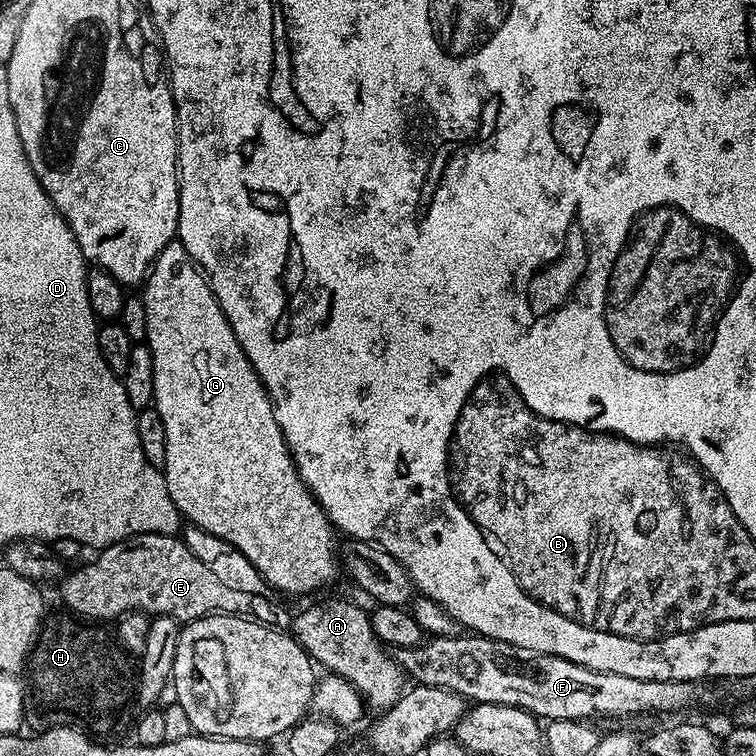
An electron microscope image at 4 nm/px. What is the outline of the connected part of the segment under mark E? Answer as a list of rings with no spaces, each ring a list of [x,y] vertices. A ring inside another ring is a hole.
[[[157,532],[132,536],[129,540],[120,540],[107,548],[97,551],[89,564],[81,563],[67,573],[59,581],[60,596],[64,599],[63,607],[77,616],[86,616],[93,622],[115,621],[128,612],[147,612],[149,617],[173,616],[178,622],[201,620],[204,616],[242,616],[245,620],[257,620],[259,624],[267,624],[277,630],[289,627],[290,613],[280,604],[275,604],[268,596],[245,594],[242,590],[234,590],[214,570],[210,570],[203,562],[198,562],[194,554],[184,545],[183,539],[176,536],[163,536]]]

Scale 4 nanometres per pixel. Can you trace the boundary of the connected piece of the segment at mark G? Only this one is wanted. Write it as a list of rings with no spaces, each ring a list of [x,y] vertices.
[[[173,242],[158,254],[158,258],[152,263],[148,275],[143,281],[142,299],[146,312],[146,343],[152,361],[154,362],[154,407],[156,413],[162,418],[162,426],[166,426],[166,462],[163,466],[164,481],[170,490],[170,498],[174,498],[174,506],[180,511],[181,517],[188,524],[197,524],[202,530],[230,542],[258,571],[264,575],[264,580],[273,589],[280,592],[289,592],[292,596],[300,596],[303,592],[316,592],[323,584],[328,584],[338,572],[338,543],[336,544],[337,529],[333,528],[328,520],[328,515],[322,510],[322,506],[312,497],[312,492],[302,482],[302,478],[296,469],[296,463],[292,461],[292,455],[288,449],[286,438],[278,426],[278,418],[272,409],[272,399],[264,389],[264,383],[258,378],[252,363],[246,358],[238,338],[234,338],[234,330],[222,314],[222,306],[218,306],[216,296],[212,293],[211,286],[203,272],[196,266],[192,255],[184,249],[183,244]]]

